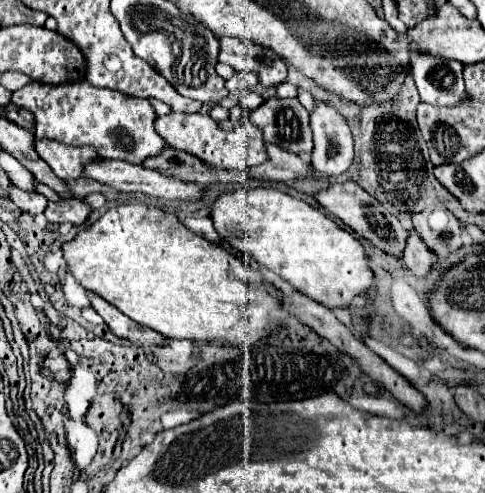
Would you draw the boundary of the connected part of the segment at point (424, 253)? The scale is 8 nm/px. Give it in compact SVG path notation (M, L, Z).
M409 229L407 233L409 233L409 237L407 237L407 243L403 249L403 263L415 275L425 275L429 271L429 267L435 263L435 257L413 229Z

